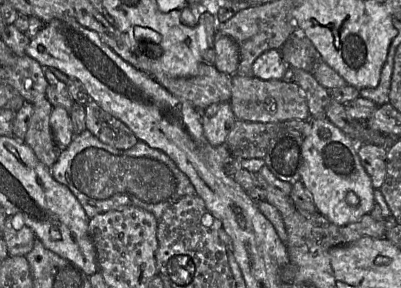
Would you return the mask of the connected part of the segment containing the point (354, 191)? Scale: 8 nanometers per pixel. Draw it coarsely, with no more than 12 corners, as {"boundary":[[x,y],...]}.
{"boundary":[[310,119],[300,181],[337,225],[375,205],[355,142]]}

